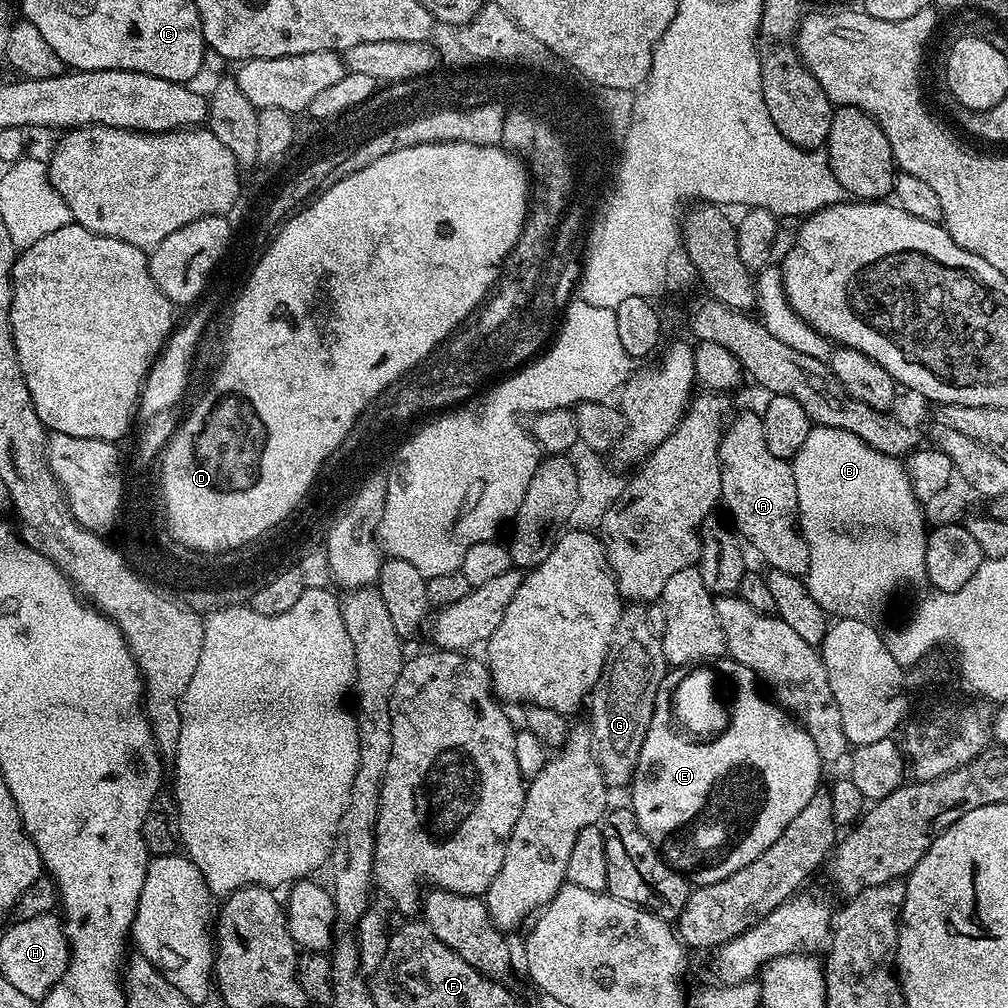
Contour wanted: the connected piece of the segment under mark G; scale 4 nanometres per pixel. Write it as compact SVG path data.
M632 602L621 607L604 662L612 664L604 666L595 688L590 693L592 752L604 775L605 784L628 786L631 785L638 754L642 750L650 718L654 714L656 694L664 685L666 673L660 637L649 631L643 603Z

